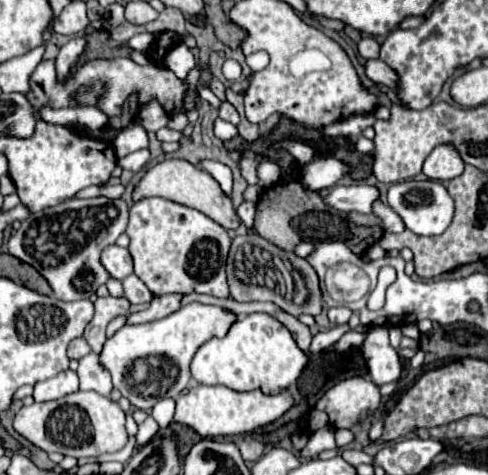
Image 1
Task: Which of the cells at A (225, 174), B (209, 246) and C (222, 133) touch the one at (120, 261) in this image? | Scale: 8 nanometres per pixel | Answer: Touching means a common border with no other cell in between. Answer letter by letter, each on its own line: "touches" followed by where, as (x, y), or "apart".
A: apart
B: touches (131, 258)
C: apart

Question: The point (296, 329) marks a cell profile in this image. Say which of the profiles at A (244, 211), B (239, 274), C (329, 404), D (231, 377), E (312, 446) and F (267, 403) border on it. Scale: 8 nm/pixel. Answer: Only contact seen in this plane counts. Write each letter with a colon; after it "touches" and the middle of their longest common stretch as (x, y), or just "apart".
A: apart
B: touches (289, 313)
C: apart
D: touches (291, 334)
E: apart
F: apart

